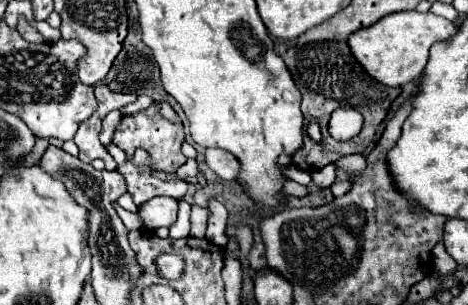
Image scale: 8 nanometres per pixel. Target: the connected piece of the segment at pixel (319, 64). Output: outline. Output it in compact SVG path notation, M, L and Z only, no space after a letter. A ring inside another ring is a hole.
M275 41L275 51L279 57L283 57L283 61L287 63L295 85L299 87L299 91L303 93L303 115L305 115L305 123L309 123L311 119L319 121L321 133L323 133L323 143L315 143L309 139L309 135L305 137L305 145L301 151L295 153L293 163L297 167L301 167L303 171L317 171L323 169L329 163L337 163L341 157L345 155L353 155L353 153L363 153L365 147L373 141L377 127L381 125L381 121L385 119L391 103L399 97L401 89L393 89L387 87L379 81L375 81L373 77L369 77L365 73L365 69L357 63L357 59L353 57L351 49L347 43L339 43L339 41L319 41L319 43L307 43L307 45L297 45L297 43L283 43L283 41ZM337 107L353 107L357 109L363 117L363 129L357 137L353 137L347 143L337 143L329 131L327 131L327 123L331 113Z

